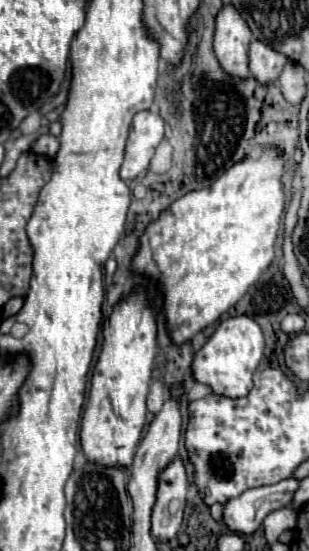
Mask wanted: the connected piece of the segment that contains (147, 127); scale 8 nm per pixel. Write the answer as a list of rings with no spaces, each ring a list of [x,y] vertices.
[[[143,110],[135,114],[127,148],[125,148],[125,160],[121,166],[121,178],[133,180],[147,172],[149,160],[155,154],[155,148],[163,140],[165,134],[165,120],[159,114],[153,114],[151,110]]]

